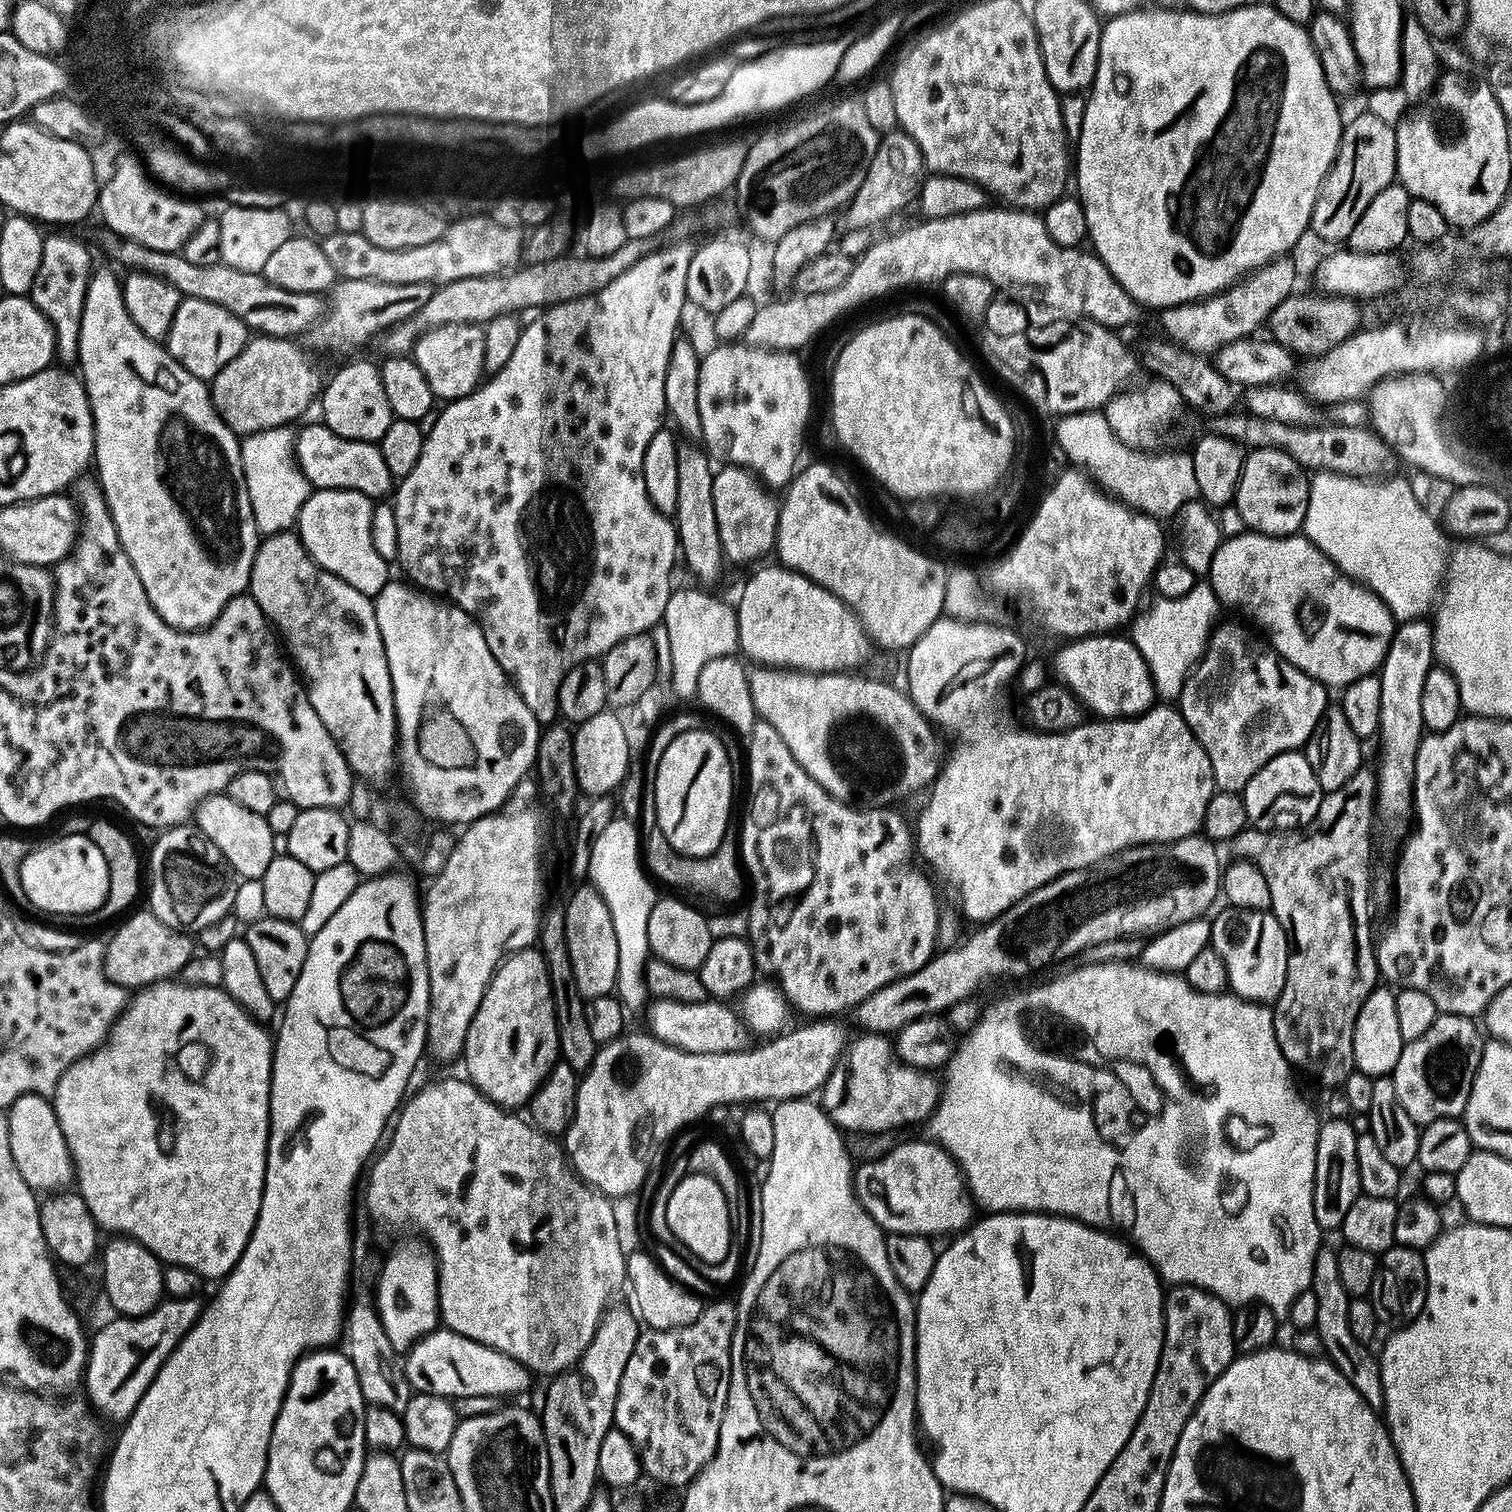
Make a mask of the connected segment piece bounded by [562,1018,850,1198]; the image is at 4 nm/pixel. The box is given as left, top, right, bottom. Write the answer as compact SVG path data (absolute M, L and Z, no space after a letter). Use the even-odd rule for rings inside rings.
M816 1018L804 1022L808 1024L801 1028L789 1027L760 1042L760 1045L757 1043L730 1054L690 1054L681 1048L663 1044L651 1034L643 1036L640 1032L631 1031L608 1044L599 1045L596 1057L579 1077L574 1118L562 1137L564 1154L572 1165L572 1171L585 1184L592 1185L597 1192L603 1192L609 1198L639 1193L676 1132L703 1116L707 1117L714 1106L798 1100L819 1093L850 1043L847 1030L836 1022L832 1018Z

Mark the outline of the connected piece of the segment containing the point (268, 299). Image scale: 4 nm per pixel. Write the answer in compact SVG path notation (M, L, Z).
M101 227L100 240L113 260L113 265L121 264L124 270L147 270L155 272L170 286L180 291L181 297L202 298L202 302L214 302L214 306L222 306L230 310L253 333L262 336L282 336L300 338L304 332L315 328L326 311L326 300L315 292L295 292L282 290L282 286L274 286L263 274L234 270L234 266L219 263L214 266L194 266L186 262L180 252L163 252L150 250L150 246L142 246L142 242L130 242L130 238L122 238L122 234L114 234L109 228Z

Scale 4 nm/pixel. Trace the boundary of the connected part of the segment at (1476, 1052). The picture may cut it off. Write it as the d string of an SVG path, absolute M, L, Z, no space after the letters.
M1446 1012L1437 1015L1434 1026L1430 1026L1426 1034L1405 1043L1402 1058L1398 1058L1398 1066L1394 1066L1390 1075L1402 1110L1410 1114L1417 1126L1442 1118L1463 1117L1484 1042L1485 1037L1473 1017Z

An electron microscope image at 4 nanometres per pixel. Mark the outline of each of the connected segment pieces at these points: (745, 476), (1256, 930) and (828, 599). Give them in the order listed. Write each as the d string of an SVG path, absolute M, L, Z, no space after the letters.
M736 464L721 467L714 475L714 515L718 517L718 538L722 538L722 550L725 561L736 564L748 564L759 556L771 553L776 546L776 531L780 517L780 500L766 491L765 485L756 479L746 468L739 468Z
M1225 907L1225 912L1211 917L1212 943L1211 948L1216 951L1218 958L1226 962L1228 975L1228 988L1232 995L1241 996L1251 1004L1271 1005L1282 994L1282 986L1286 986L1286 966L1288 965L1288 936L1284 927L1278 922L1271 910L1259 912L1258 910L1242 910L1241 908Z
M773 562L769 568L760 568L744 584L740 601L735 601L737 614L737 642L753 665L765 668L794 668L797 672L846 672L856 670L874 652L868 631L858 617L833 592L818 586L810 578Z

